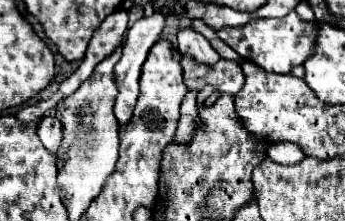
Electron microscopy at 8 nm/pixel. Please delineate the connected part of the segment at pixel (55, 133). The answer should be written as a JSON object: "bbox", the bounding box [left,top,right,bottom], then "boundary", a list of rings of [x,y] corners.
{"bbox":[38,117,62,153],"boundary":[[[44,117],[38,127],[38,137],[50,153],[58,153],[62,145],[62,123],[58,117]]]}

